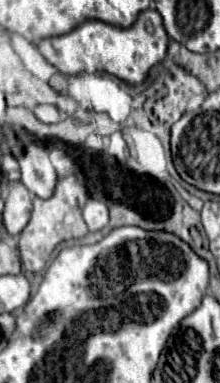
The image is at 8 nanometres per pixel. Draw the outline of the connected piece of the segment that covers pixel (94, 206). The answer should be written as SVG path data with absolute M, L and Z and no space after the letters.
M89 200L87 206L83 208L83 218L85 218L89 230L97 232L103 226L107 226L107 222L109 222L109 210L107 210L107 206L103 202Z

